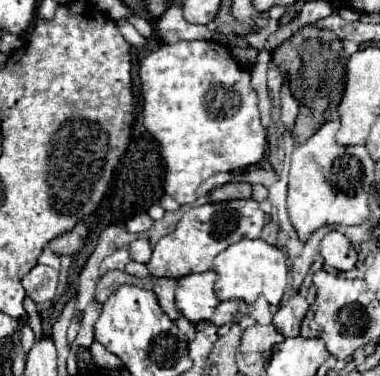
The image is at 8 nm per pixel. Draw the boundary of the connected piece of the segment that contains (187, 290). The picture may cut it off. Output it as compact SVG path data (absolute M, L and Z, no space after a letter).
M209 270L201 274L187 274L177 280L175 306L193 324L209 320L213 316L219 304L219 298L215 296L215 290L213 290L213 284L217 278L219 278L217 272Z

